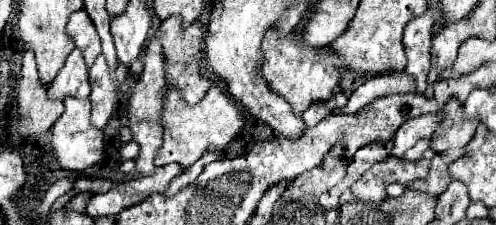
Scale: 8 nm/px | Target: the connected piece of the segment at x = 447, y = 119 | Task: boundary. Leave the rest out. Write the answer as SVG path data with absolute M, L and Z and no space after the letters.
M451 98L445 104L441 116L443 120L437 132L433 134L429 148L435 152L443 152L449 148L463 148L473 138L477 122L467 122L463 118L463 106L455 98Z

